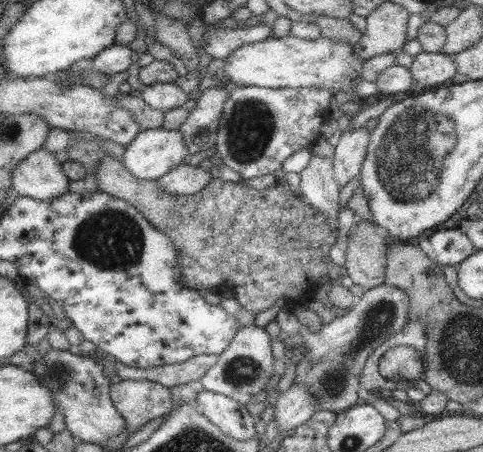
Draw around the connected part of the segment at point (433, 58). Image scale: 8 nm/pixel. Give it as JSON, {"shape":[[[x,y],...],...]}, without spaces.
{"shape":[[[421,52],[415,56],[409,72],[415,80],[416,87],[443,84],[457,74],[457,66],[453,56],[442,52]]]}

